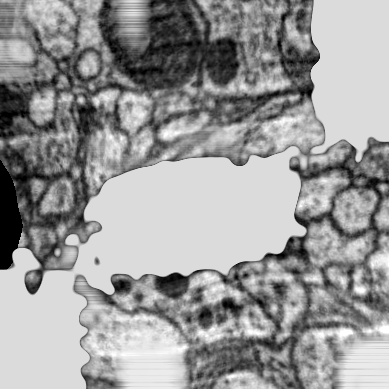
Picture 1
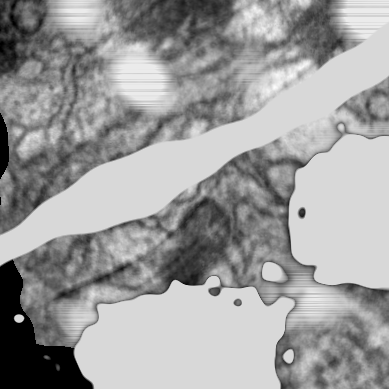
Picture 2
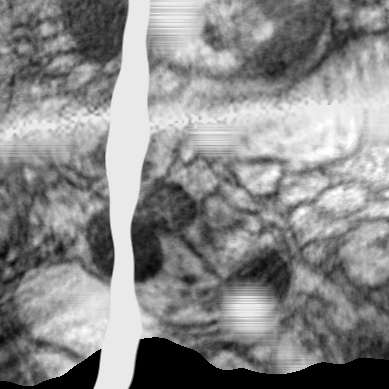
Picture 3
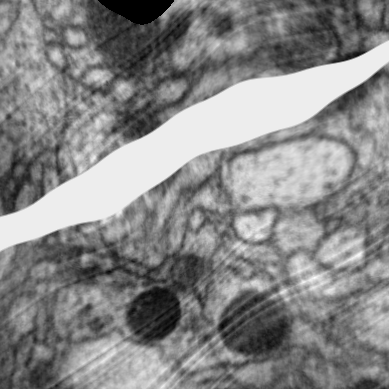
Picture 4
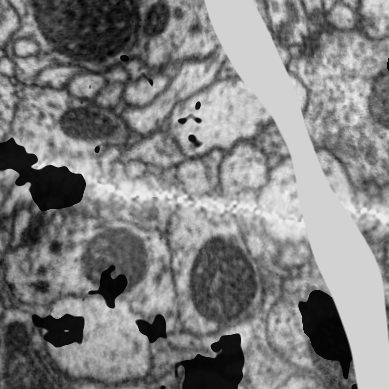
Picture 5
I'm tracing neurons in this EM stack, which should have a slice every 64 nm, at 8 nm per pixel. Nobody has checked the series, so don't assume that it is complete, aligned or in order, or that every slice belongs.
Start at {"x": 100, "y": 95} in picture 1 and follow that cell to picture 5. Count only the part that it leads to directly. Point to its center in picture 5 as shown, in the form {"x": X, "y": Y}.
{"x": 54, "y": 78}

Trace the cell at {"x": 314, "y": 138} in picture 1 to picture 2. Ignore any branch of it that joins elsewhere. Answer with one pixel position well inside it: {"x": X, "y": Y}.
{"x": 324, "y": 136}

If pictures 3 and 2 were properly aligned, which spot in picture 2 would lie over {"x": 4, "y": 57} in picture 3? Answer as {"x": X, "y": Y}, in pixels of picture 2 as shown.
{"x": 61, "y": 50}

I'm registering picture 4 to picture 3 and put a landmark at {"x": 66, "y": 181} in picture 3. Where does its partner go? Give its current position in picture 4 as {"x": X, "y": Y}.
{"x": 123, "y": 271}

